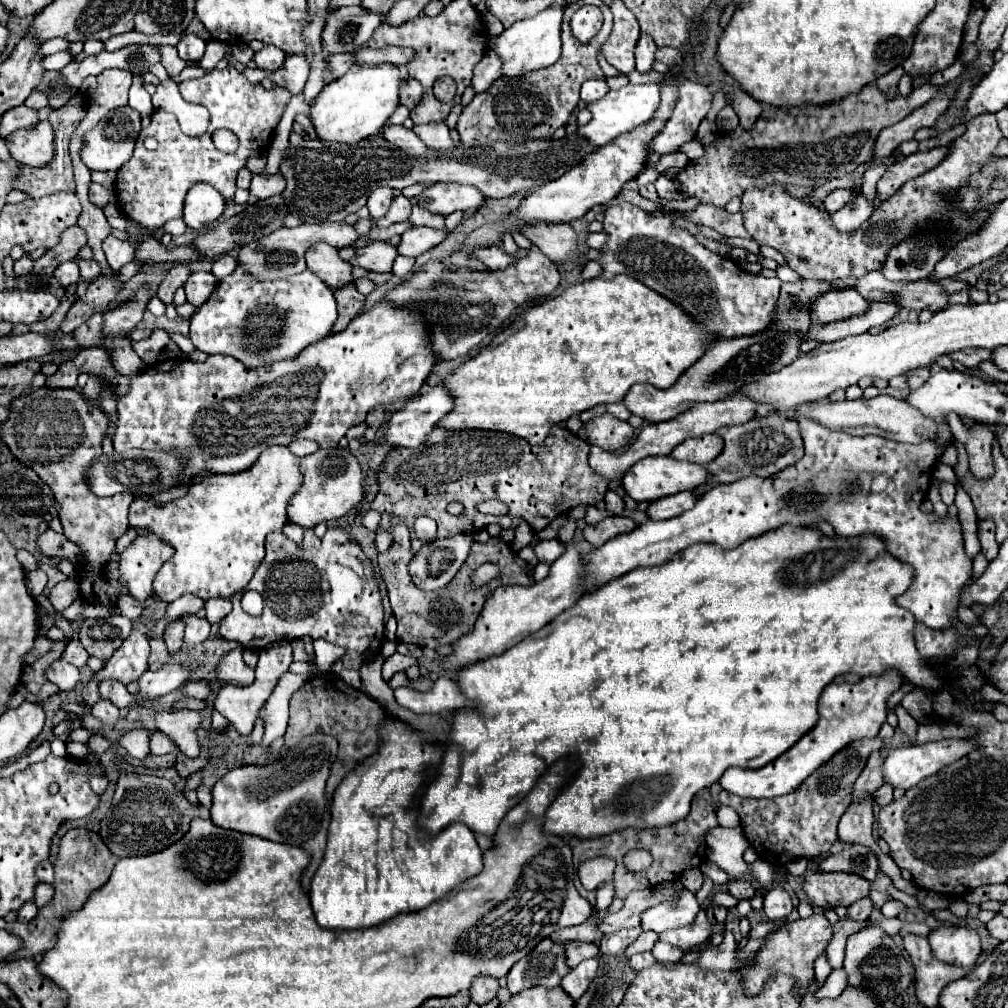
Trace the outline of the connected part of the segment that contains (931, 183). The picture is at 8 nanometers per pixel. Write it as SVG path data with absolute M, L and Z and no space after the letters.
M995 114L975 116L967 124L967 132L955 142L951 142L949 156L939 166L905 182L897 194L883 200L879 208L871 214L871 218L853 232L837 232L837 228L833 228L829 212L813 204L807 204L803 198L791 196L785 184L747 188L741 196L741 214L745 230L759 246L771 246L779 250L787 258L787 264L801 278L815 280L835 280L845 276L861 278L871 270L879 270L891 246L913 236L919 228L933 222L933 218L935 222L939 220L943 226L939 236L947 238L949 248L955 248L959 240L975 232L979 224L987 220L989 210L979 210L973 220L967 220L961 216L961 212L957 212L953 204L945 200L945 194L957 190L961 184L967 184L967 178L981 166L997 160L993 156L993 150L997 148L1001 138L1003 134L997 126Z

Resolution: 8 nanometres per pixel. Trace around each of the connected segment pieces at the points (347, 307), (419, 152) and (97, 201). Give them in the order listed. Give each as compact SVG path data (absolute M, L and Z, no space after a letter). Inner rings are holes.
M353 284L343 286L339 290L335 290L335 300L337 300L337 310L339 310L339 318L337 324L333 324L333 332L341 332L363 308L365 304L365 296L357 292L357 288Z
M387 124L383 128L383 138L389 140L393 146L401 148L409 156L425 156L425 144L417 138L417 134L413 134L405 126Z
M91 184L89 186L89 200L95 204L95 206L99 206L99 208L103 208L107 202L113 202L115 200L115 192L113 190L107 190L107 188L103 188L101 184Z

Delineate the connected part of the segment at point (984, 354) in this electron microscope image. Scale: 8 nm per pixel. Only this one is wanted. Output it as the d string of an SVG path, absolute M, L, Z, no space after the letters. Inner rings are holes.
M965 348L961 352L953 352L949 354L953 360L965 364L967 368L977 368L981 360L991 360L991 352L989 350L981 350L981 348Z

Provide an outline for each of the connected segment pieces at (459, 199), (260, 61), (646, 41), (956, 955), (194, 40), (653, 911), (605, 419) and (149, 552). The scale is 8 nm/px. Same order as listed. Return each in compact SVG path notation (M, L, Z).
M439 182L425 188L419 196L411 198L411 204L421 204L429 212L439 212L439 216L449 216L453 212L477 210L483 204L483 196L473 186L461 186L457 182Z
M267 44L263 50L259 50L255 54L253 60L255 60L257 68L273 72L273 70L277 70L285 62L285 52L281 52L281 48L277 48L273 44Z
M641 34L639 40L637 40L637 48L635 48L635 60L637 60L637 70L639 72L649 72L651 70L655 50L657 50L657 46L653 44L653 38Z
M939 926L931 930L927 940L935 958L953 966L973 968L981 954L979 934L965 926Z
M183 34L177 50L185 62L199 62L205 52L205 40L201 40L197 34Z
M685 890L679 900L661 902L659 906L645 910L641 916L641 928L661 934L669 928L679 928L679 926L691 924L697 916L697 910L699 910L699 906L697 906L695 894Z
M609 412L597 418L591 418L587 424L583 424L585 436L589 444L597 444L599 448L605 448L609 452L615 452L633 440L633 428L627 422L617 420Z
M139 534L121 554L119 572L127 590L139 602L153 594L153 578L159 568L173 556L173 546L155 534Z

